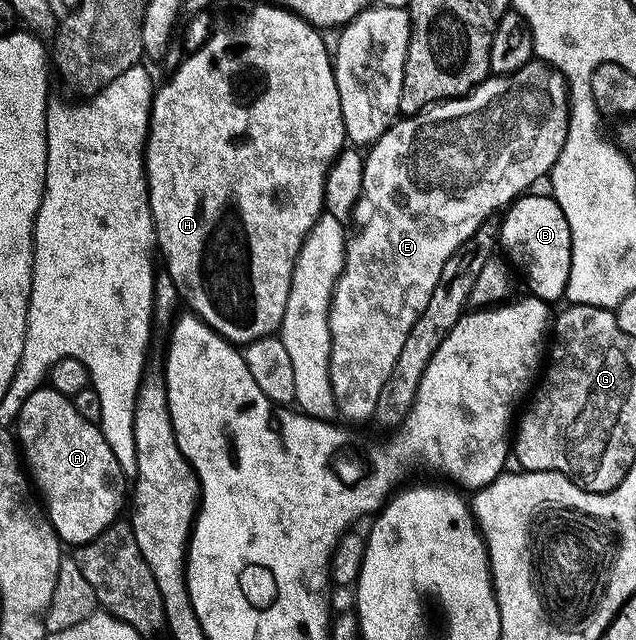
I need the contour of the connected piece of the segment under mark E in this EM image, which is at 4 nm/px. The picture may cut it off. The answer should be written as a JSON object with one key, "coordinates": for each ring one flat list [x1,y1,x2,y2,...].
{"coordinates":[[541,63,525,65,510,77,491,76,483,85,479,85,466,97,454,101,445,101,440,105,430,106,416,116,401,118,389,128,386,134,374,144,366,157,364,191,361,203,354,209,353,222,358,225,358,235,354,234,347,240,345,265,343,273,335,287,329,327,331,331,331,387,336,399,337,416,348,425,364,423,373,420,378,407,378,399,384,390,388,379,392,377,394,367,400,359,400,354,406,344,414,325,422,317,432,295,440,283,442,271,453,255,470,239,476,231,491,220,494,212,501,212,505,207,512,205,519,197,529,194,530,189,537,181,545,182,554,171,555,163,566,146,568,131,570,130,570,90,562,74]]}

